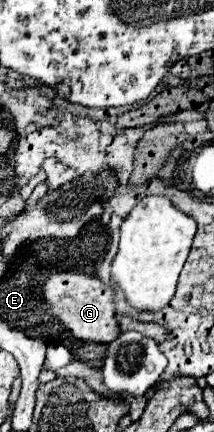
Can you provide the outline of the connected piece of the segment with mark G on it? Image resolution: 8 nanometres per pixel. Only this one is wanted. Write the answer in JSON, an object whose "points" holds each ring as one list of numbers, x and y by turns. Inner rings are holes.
{"points":[[55,271,51,273,43,287,43,299,49,305,49,311,61,325,81,341,93,343,111,343,119,335,119,323,113,313,113,289,101,283,93,275,77,273,77,271]]}

